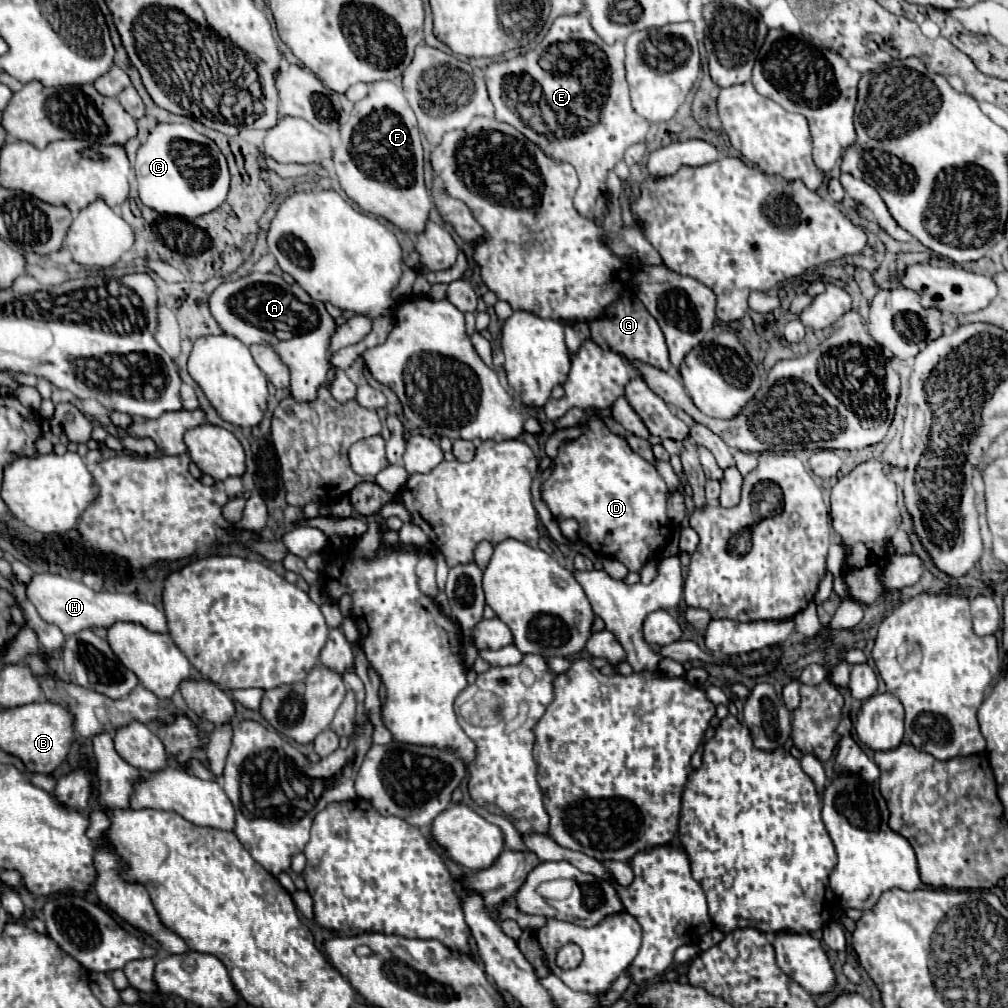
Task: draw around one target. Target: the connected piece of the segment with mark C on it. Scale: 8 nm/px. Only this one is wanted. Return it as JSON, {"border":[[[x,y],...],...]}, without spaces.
{"border":[[[158,124],[136,152],[140,200],[160,214],[196,218],[216,210],[228,194],[230,172],[218,146],[188,124]]]}

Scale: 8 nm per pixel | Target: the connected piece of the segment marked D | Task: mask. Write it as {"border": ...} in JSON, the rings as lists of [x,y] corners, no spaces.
{"border":[[[598,416],[588,418],[586,426],[588,430],[576,440],[562,446],[558,456],[554,458],[554,470],[550,478],[540,486],[542,500],[546,502],[546,506],[558,522],[564,518],[578,520],[580,540],[586,542],[594,554],[614,558],[632,572],[640,572],[648,558],[666,544],[666,538],[670,534],[670,520],[666,514],[666,484],[662,476],[656,472],[656,468],[642,456],[632,452],[628,442],[618,434],[612,434]]]}

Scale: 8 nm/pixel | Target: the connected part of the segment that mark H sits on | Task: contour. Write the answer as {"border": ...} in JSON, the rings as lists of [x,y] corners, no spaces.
{"border":[[[34,574],[34,578],[26,586],[26,594],[28,594],[28,600],[36,606],[42,620],[56,624],[66,636],[72,636],[86,628],[98,628],[98,626],[110,628],[116,622],[134,622],[134,624],[144,626],[150,632],[168,634],[166,614],[162,610],[158,610],[154,604],[142,602],[128,594],[106,592],[106,590],[96,592],[78,580],[62,578],[56,574]]]}

